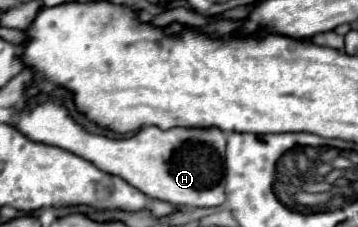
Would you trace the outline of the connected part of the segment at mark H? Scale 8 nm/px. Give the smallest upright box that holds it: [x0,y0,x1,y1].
[16,99,226,207]

